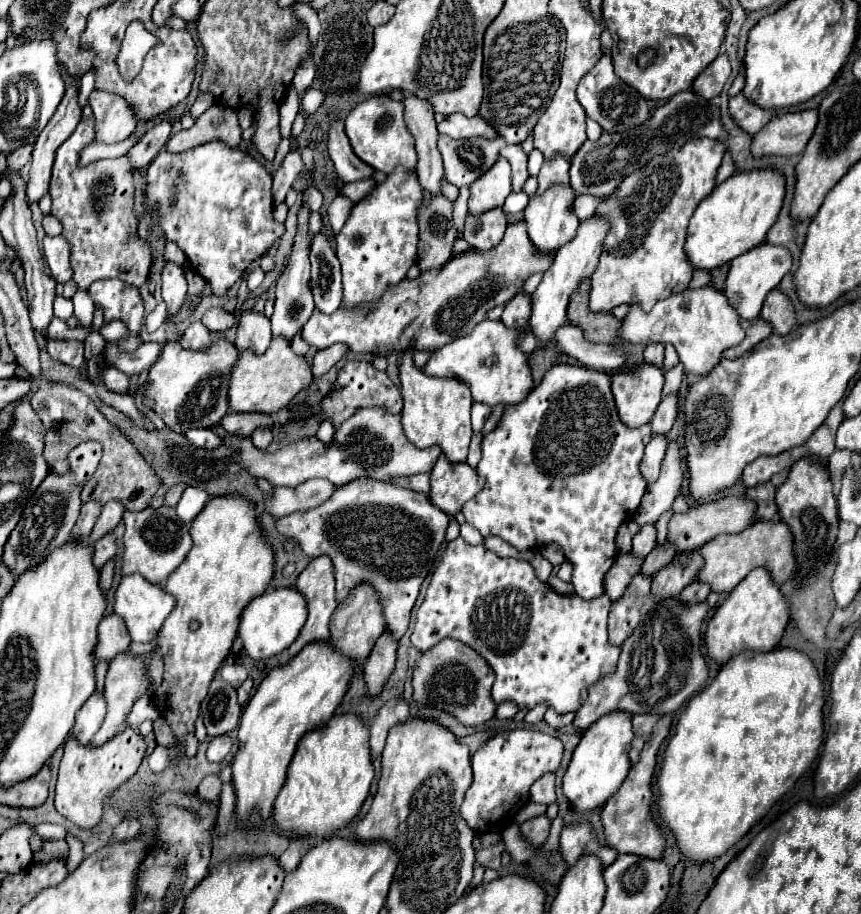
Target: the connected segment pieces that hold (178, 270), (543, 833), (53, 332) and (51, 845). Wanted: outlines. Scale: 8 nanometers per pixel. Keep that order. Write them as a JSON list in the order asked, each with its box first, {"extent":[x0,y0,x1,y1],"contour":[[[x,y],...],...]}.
[{"extent":[161,262,187,318],"contour":[[[165,262],[161,272],[161,282],[163,282],[163,300],[167,304],[167,318],[169,318],[187,300],[187,280],[183,268],[175,262]]]},{"extent":[520,814,551,846],"contour":[[[541,814],[541,816],[525,820],[520,825],[520,832],[533,846],[541,846],[541,844],[545,844],[545,840],[549,836],[549,828],[551,828],[551,820],[545,814]]]},{"extent":[47,318,89,340],"contour":[[[53,318],[51,324],[47,326],[47,336],[49,336],[49,340],[53,340],[53,338],[57,338],[57,340],[67,340],[67,338],[85,340],[89,336],[89,330],[83,330],[83,328],[67,328],[65,320]]]},{"extent":[33,840,69,862],"contour":[[[65,840],[43,841],[41,850],[37,850],[37,852],[33,854],[33,858],[35,858],[35,862],[43,862],[43,860],[51,860],[51,858],[55,858],[55,856],[65,858],[65,856],[68,856],[68,852],[69,847]]]}]

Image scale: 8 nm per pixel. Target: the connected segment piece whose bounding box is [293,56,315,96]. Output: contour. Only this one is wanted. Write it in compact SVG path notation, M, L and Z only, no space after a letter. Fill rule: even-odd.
M311 56L303 62L303 66L295 72L295 78L293 78L293 88L295 92L301 96L313 82L313 76L315 76L315 68L311 64Z

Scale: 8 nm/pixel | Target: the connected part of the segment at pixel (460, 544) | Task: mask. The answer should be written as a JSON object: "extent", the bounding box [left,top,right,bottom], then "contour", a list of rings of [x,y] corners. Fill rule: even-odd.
{"extent":[411,538,621,712],"contour":[[[457,538],[457,540],[453,540],[453,542],[447,544],[447,550],[443,554],[443,560],[441,560],[441,564],[437,566],[437,570],[435,570],[435,574],[431,578],[431,584],[427,588],[425,600],[423,600],[419,612],[417,612],[415,630],[411,634],[411,644],[419,652],[427,652],[431,646],[439,644],[447,636],[457,638],[457,640],[465,642],[467,646],[471,646],[473,650],[477,650],[489,662],[489,666],[493,668],[497,680],[493,684],[493,692],[491,694],[493,694],[493,700],[497,704],[501,704],[503,700],[513,700],[513,702],[519,704],[519,708],[533,708],[539,702],[547,702],[557,712],[575,712],[581,706],[581,692],[585,692],[591,684],[595,684],[595,680],[599,680],[601,676],[605,676],[607,672],[611,672],[611,668],[615,668],[617,658],[619,658],[619,652],[621,652],[619,646],[613,646],[607,640],[607,614],[609,614],[609,608],[611,608],[611,600],[605,594],[599,596],[599,598],[593,598],[593,600],[583,600],[583,598],[579,598],[575,594],[561,596],[561,594],[553,592],[551,586],[547,586],[545,582],[539,582],[535,578],[535,572],[533,572],[533,568],[531,568],[529,562],[523,562],[523,560],[517,560],[517,558],[499,558],[495,552],[487,550],[485,546],[471,546],[463,538]]]}

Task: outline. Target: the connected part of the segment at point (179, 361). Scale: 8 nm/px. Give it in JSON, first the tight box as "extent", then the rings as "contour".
{"extent":[147,338,239,432],"contour":[[[221,338],[215,344],[211,344],[207,350],[183,350],[177,342],[167,342],[163,346],[161,358],[151,366],[147,380],[151,386],[147,388],[147,396],[155,402],[153,410],[163,418],[163,422],[175,430],[175,432],[187,432],[193,428],[213,428],[219,424],[219,420],[229,412],[229,380],[231,380],[231,370],[239,360],[239,350],[235,344],[229,340]]]}

